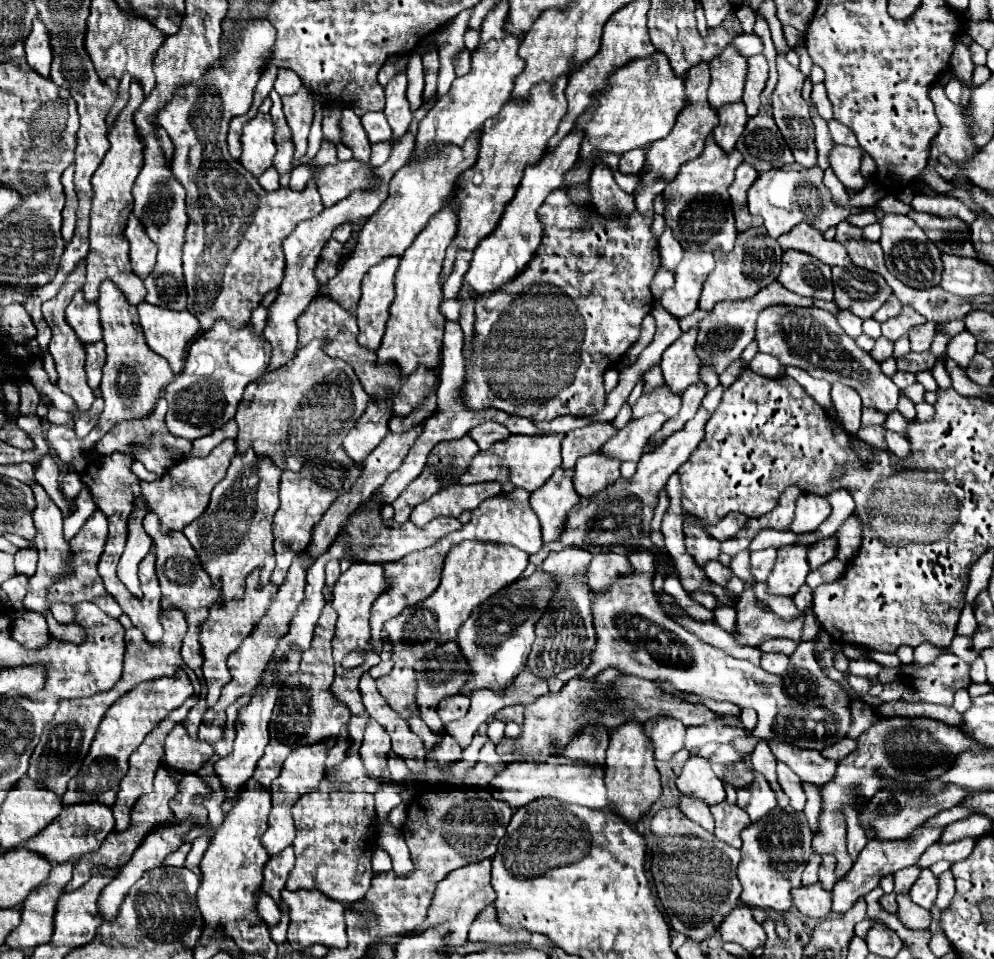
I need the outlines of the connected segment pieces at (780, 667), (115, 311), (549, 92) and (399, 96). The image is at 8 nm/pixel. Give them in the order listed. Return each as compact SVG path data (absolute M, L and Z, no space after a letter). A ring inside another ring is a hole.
M762 654L762 668L770 674L780 674L788 668L788 656L784 654Z
M104 280L100 284L98 306L100 306L102 328L104 328L106 364L104 364L102 384L100 384L102 398L104 398L104 410L98 418L94 434L106 434L116 422L146 418L154 410L162 388L168 386L174 374L168 368L168 362L162 356L156 356L156 352L148 348L144 340L144 332L140 328L136 306L128 304L126 296L114 282Z
M560 76L554 84L540 82L530 90L526 98L510 98L496 116L486 120L478 160L468 172L464 172L458 182L456 196L448 202L448 206L460 204L460 230L456 232L456 240L452 240L452 244L448 246L448 256L444 260L442 272L444 280L452 272L458 250L472 250L484 236L494 232L496 224L504 214L506 204L516 194L524 168L540 160L548 140L556 134L558 124L566 114L566 84L568 76Z
M403 71L394 76L385 87L386 118L394 132L394 136L404 136L408 130L408 124L412 122L412 112L406 97L407 76Z

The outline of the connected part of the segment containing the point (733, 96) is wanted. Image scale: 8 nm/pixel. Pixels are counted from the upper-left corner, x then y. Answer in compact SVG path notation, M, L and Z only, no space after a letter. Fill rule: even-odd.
M728 44L712 62L712 82L708 88L708 100L714 108L736 102L742 98L744 82L748 74L748 58L740 56L736 46Z

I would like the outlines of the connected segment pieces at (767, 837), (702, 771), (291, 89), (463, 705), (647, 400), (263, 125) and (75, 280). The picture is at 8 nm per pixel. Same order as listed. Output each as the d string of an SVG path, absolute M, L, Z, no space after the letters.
M774 808L768 816L764 816L764 820L758 820L740 832L740 838L742 860L738 864L738 880L742 884L742 904L770 908L776 912L790 910L790 890L800 886L800 876L812 854L812 832L804 820L804 814L794 812L792 808Z
M692 756L684 764L680 776L676 778L676 788L684 796L692 796L708 806L720 804L726 798L722 780L718 780L718 776L712 772L710 762L700 756Z
M284 68L278 70L278 78L276 78L274 90L276 90L280 96L291 96L295 94L301 86L302 80L294 71L284 70Z
M456 694L456 696L444 698L444 700L438 704L436 710L438 710L438 716L440 716L442 724L450 724L452 720L458 720L458 718L466 716L468 708L470 708L470 698Z
M666 384L654 388L652 392L646 392L638 398L638 402L632 406L634 410L634 418L640 418L644 414L654 414L654 412L662 412L666 416L676 416L680 410L682 398L680 394L672 392Z
M256 114L244 124L242 130L242 156L240 164L256 178L272 166L276 146L274 146L274 124L270 114Z
M80 260L80 262L76 264L76 268L68 274L68 278L64 280L64 284L60 286L58 294L56 294L52 300L46 300L46 302L42 304L44 318L46 318L46 322L48 322L50 330L52 330L50 354L52 354L54 362L56 362L56 370L58 370L58 376L60 376L58 388L60 388L62 392L66 392L68 396L72 396L82 412L90 410L90 406L92 406L92 402L94 402L94 394L92 394L92 388L86 384L86 372L84 372L86 352L84 352L84 342L80 342L80 338L76 336L76 332L68 326L64 310L66 310L68 302L72 300L72 296L74 296L78 290L82 290L82 286L84 286L84 278L86 278L86 268L84 268L84 266L86 266L86 260Z

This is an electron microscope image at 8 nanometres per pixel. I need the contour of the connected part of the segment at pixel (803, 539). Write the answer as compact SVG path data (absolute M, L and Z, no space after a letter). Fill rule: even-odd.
M834 490L828 496L828 502L832 504L832 516L816 532L800 534L796 544L812 544L812 542L818 542L820 538L832 536L836 532L836 528L854 512L854 500L846 490Z

